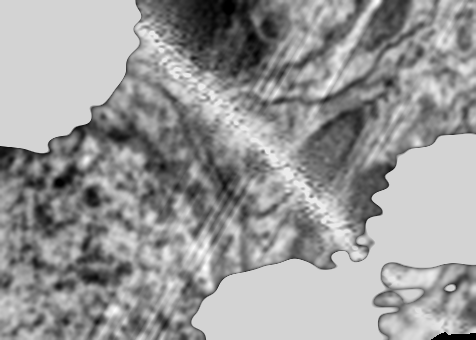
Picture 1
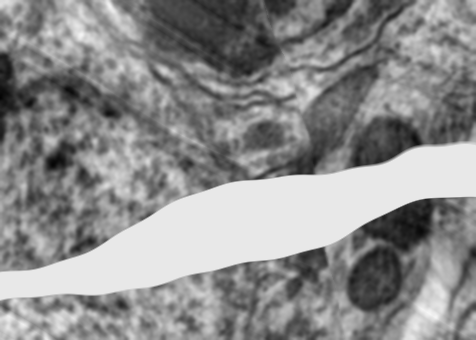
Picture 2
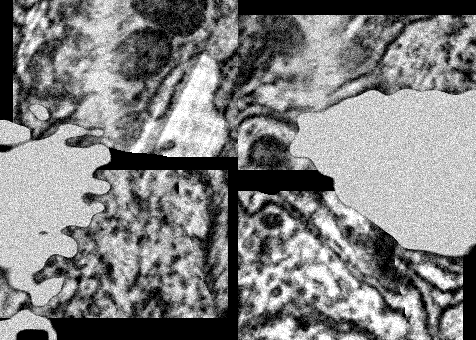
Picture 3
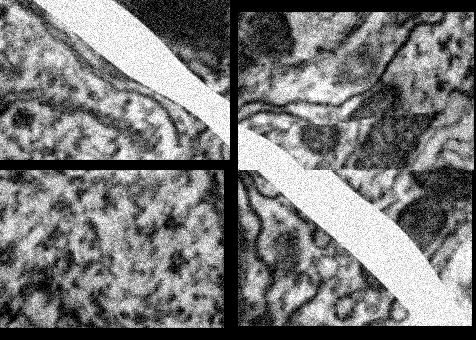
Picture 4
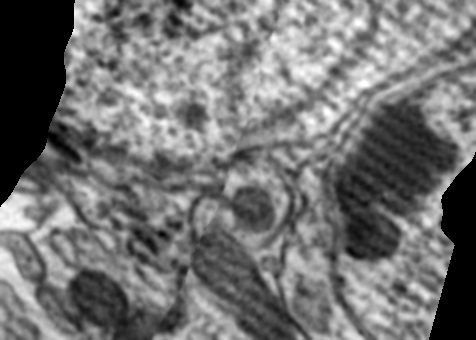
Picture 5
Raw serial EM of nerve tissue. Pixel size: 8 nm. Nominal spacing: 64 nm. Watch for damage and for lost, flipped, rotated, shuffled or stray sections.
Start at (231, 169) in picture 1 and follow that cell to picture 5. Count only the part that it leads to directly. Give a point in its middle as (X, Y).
(247, 200)

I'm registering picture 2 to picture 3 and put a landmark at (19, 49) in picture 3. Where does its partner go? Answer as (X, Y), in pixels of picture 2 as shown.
(260, 292)

